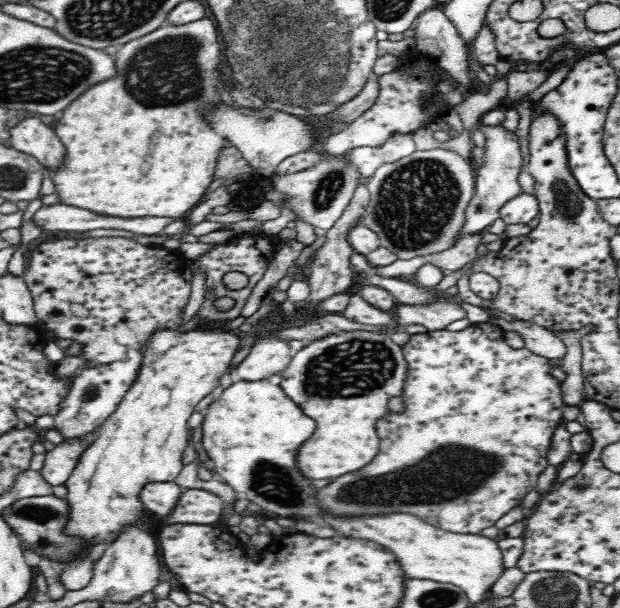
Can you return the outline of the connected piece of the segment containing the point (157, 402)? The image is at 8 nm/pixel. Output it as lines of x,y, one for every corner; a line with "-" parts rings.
194,328
193,330
182,331
172,331
171,329
162,329
154,335
153,339
150,341
148,349
144,351
144,357
142,359
142,365
140,365
139,376
136,377
136,381
132,384
132,387
124,395
124,399
118,404
116,411
104,420
104,423
98,427
98,437
93,441
92,445
88,447
82,453
80,461
76,463
72,475
68,478
68,481
64,483
68,488
68,493
66,498
68,498
68,504
72,504
72,509
70,509
70,521
68,521
68,527
66,527
66,532
68,534
78,534
78,536
84,536
90,540
91,545
101,544
103,541
108,541
109,543
114,541
118,535
120,528
123,528
124,524
128,522
138,522
142,526
149,528
151,532
158,531
160,529
158,517
155,518
152,513
146,510
139,500
140,488
151,481
173,481
173,479
180,473
183,468
182,465
182,453
188,445
188,440
191,437
192,432
186,428
186,421
188,417
194,411
194,407
204,399
207,395
210,395
216,387
220,387
220,381
224,375
228,375
231,371
231,375
235,373
234,369
234,357
238,353
242,345
242,337
238,334
238,330
234,329
204,329
204,328

